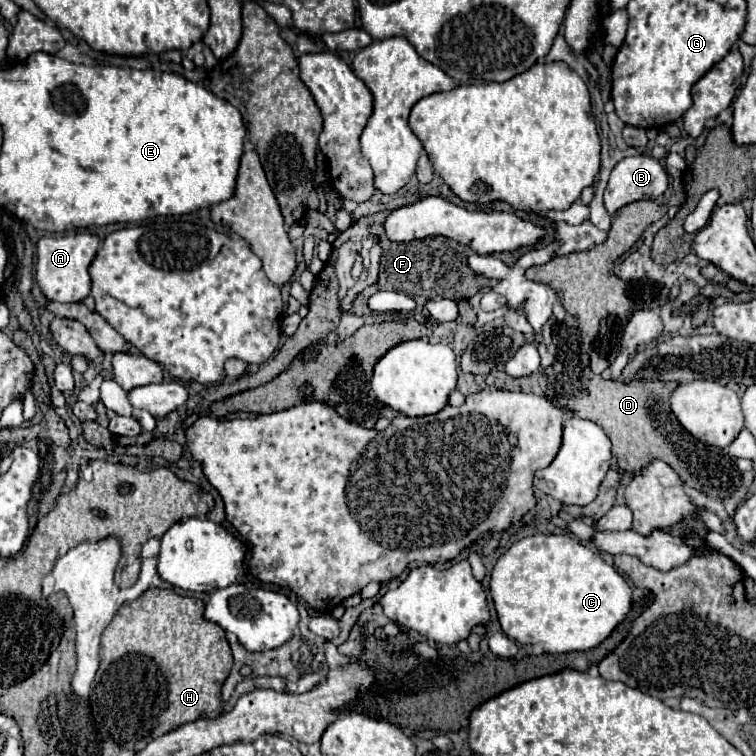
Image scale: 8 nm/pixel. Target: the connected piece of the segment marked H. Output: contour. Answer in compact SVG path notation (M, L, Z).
M148 589L144 591L136 601L124 603L118 613L114 615L114 619L110 621L110 625L104 629L102 633L102 645L100 645L100 669L96 673L94 679L94 687L92 687L92 697L90 697L90 707L94 713L94 719L98 723L98 731L102 733L102 737L108 737L112 741L116 741L120 747L124 749L132 749L132 751L142 751L150 741L154 741L156 737L162 737L168 731L174 731L190 721L196 721L200 717L218 717L222 713L222 699L220 699L220 689L222 683L226 681L230 669L232 669L232 653L230 653L230 645L226 639L226 631L204 619L204 601L198 597L190 597L190 595L178 595L174 589Z

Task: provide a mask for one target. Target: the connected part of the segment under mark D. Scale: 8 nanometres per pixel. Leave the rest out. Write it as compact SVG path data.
M552 319L552 339L556 345L556 361L548 367L548 375L544 371L534 375L534 393L546 397L562 409L576 413L576 417L584 417L600 425L612 441L612 453L624 471L636 473L652 459L662 459L688 487L694 487L706 495L722 495L722 499L726 499L726 495L732 495L740 487L742 477L730 455L720 447L704 445L672 417L670 395L676 389L676 383L624 383L594 375L588 365L588 355L582 355L580 351L580 331L574 319Z

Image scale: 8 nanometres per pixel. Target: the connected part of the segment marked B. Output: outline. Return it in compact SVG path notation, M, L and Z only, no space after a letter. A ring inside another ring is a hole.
M636 155L622 159L610 173L604 205L610 215L620 207L640 201L656 199L668 189L668 175L658 159L650 155Z

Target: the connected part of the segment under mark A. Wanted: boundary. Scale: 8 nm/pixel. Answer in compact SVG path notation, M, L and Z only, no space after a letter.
M70 232L60 236L45 236L38 239L36 251L38 251L38 261L36 261L36 283L42 289L42 293L50 301L60 301L60 303L72 303L72 301L82 301L84 297L90 295L90 275L88 267L100 247L98 236L88 232Z

